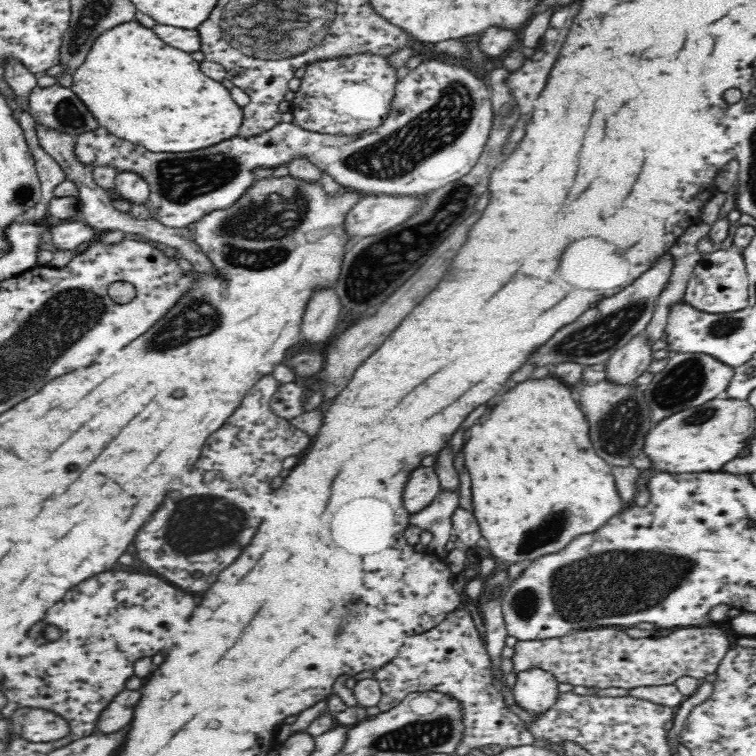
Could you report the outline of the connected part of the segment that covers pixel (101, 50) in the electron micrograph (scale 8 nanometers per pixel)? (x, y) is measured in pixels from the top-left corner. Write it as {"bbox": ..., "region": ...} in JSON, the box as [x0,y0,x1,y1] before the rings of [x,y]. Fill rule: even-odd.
{"bbox":[69,22,243,152],"region":[[[140,22],[118,24],[100,34],[84,64],[72,75],[72,82],[69,88],[98,119],[99,126],[106,126],[118,138],[140,144],[150,152],[190,152],[206,148],[236,136],[242,124],[243,108],[234,104],[230,91],[204,76],[200,62],[188,52],[172,48],[154,30],[144,28]]]}

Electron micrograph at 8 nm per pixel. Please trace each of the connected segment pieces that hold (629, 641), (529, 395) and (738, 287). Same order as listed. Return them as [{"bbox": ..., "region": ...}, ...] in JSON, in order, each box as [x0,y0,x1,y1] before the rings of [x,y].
[{"bbox":[511,625,730,689],"region":[[[717,625],[680,628],[676,632],[668,632],[668,636],[666,636],[666,632],[663,632],[660,636],[647,638],[633,638],[626,633],[626,628],[623,627],[579,629],[560,638],[518,641],[513,646],[511,672],[517,675],[519,672],[531,668],[542,668],[554,674],[558,683],[572,684],[574,687],[634,689],[644,686],[665,686],[666,684],[675,684],[683,676],[704,680],[707,674],[716,672],[722,657],[730,649],[730,643],[724,628]]]},{"bbox":[464,378,627,562],"region":[[[556,378],[525,380],[523,382],[513,384],[512,390],[502,394],[502,396],[496,396],[494,398],[494,408],[490,412],[486,412],[474,426],[472,426],[472,432],[470,432],[470,440],[464,448],[464,462],[466,470],[471,479],[471,510],[478,521],[481,536],[483,538],[482,544],[490,550],[492,558],[500,558],[500,560],[506,560],[506,562],[524,562],[524,560],[538,560],[542,556],[546,556],[562,548],[566,548],[566,545],[576,536],[586,534],[600,528],[608,519],[614,515],[622,512],[624,508],[627,508],[626,504],[621,501],[618,494],[614,475],[612,474],[612,467],[606,460],[602,460],[600,456],[596,456],[594,448],[592,448],[592,442],[590,442],[589,424],[586,417],[580,413],[579,403],[575,402],[570,394],[573,389],[571,386],[567,386]]]},{"bbox":[684,249,749,314],"region":[[[714,249],[704,254],[689,279],[684,302],[708,314],[726,314],[746,308],[749,305],[749,275],[743,254],[736,249]]]}]

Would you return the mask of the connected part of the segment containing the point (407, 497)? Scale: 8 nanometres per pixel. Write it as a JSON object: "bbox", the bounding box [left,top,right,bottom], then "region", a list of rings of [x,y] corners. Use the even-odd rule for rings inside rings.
{"bbox":[403,467,441,515],"region":[[[434,467],[415,468],[408,477],[403,492],[403,506],[412,515],[424,510],[441,491],[441,483]]]}

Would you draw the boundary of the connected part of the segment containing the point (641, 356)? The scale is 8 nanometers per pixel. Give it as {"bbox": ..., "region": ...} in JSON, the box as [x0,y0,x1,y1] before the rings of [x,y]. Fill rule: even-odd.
{"bbox":[606,332,653,383],"region":[[[642,332],[607,360],[606,377],[616,383],[632,383],[652,364],[653,341]]]}

